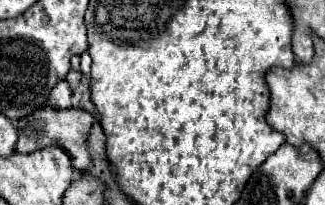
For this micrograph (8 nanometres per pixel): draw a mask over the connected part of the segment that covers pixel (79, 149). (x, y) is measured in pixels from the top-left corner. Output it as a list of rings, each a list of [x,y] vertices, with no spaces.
[[[44,105],[42,109],[36,109],[34,113],[22,117],[18,121],[18,143],[16,149],[20,153],[32,153],[34,149],[42,149],[48,145],[58,145],[62,147],[72,161],[72,167],[78,171],[84,171],[88,167],[92,167],[92,159],[88,155],[86,149],[86,135],[90,133],[92,127],[92,115],[84,109],[52,109],[50,105]]]

